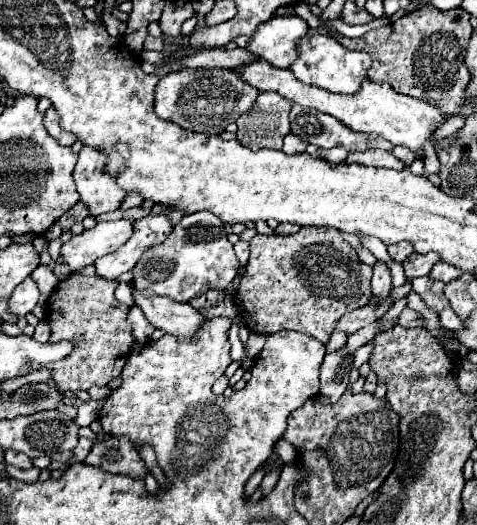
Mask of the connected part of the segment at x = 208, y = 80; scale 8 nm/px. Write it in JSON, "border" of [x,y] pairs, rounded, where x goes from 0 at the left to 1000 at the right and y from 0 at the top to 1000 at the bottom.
{"border":[[[379,130],[333,152],[325,168],[325,213],[333,225],[367,232],[388,248],[463,255],[476,236],[497,232],[497,225],[530,202],[539,179],[543,175],[509,156],[493,133]]]}

